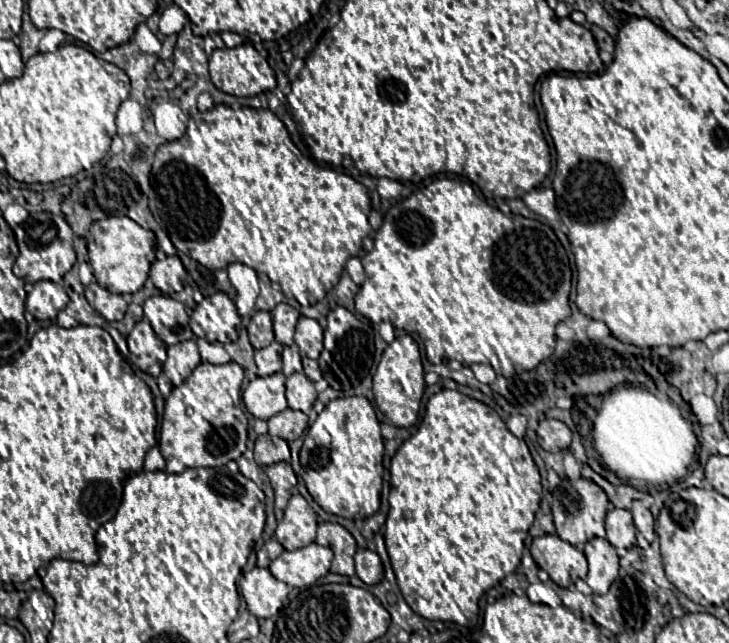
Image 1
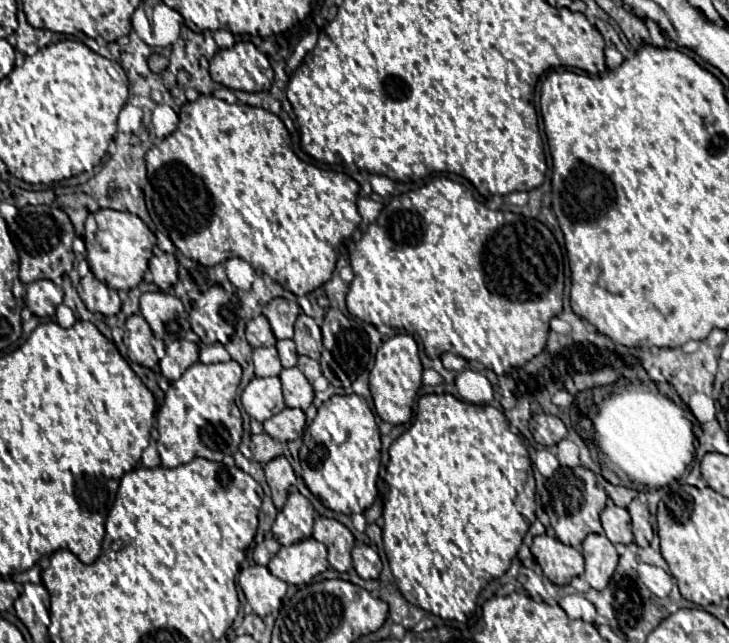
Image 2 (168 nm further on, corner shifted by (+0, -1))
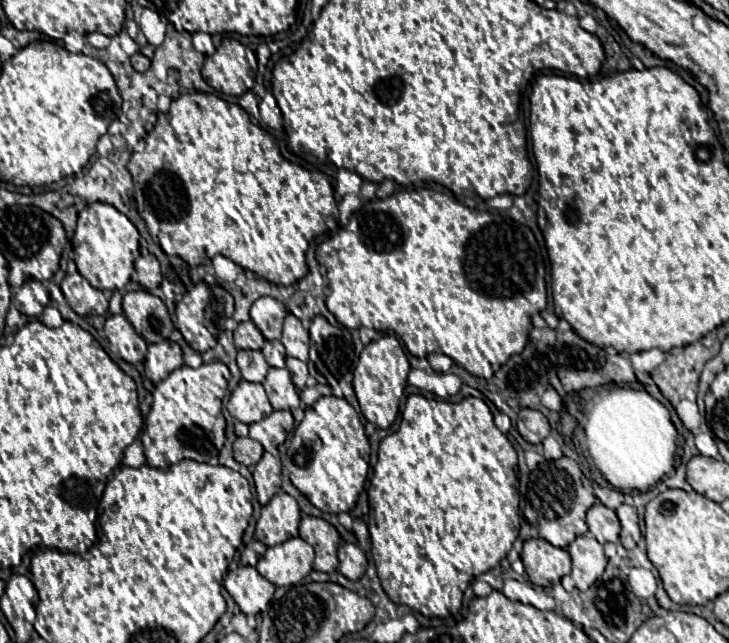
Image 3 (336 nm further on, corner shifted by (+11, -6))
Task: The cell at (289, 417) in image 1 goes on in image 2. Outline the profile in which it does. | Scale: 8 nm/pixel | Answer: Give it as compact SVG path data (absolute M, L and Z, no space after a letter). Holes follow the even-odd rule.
M284 409L278 415L266 419L264 423L264 431L278 439L280 443L288 443L298 439L304 433L306 427L306 415L302 409Z

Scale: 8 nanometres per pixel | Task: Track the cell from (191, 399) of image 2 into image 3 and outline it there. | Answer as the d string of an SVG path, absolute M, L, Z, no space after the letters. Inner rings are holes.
M223 362L201 364L199 368L181 366L173 370L153 392L153 406L147 416L141 442L147 464L153 468L167 468L183 458L195 462L209 462L219 454L225 442L223 396L229 382L229 368Z

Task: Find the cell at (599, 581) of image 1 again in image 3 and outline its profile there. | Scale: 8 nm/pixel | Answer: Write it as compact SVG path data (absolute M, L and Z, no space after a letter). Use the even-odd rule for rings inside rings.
M577 536L569 544L569 554L573 560L571 578L579 590L587 590L605 572L607 558L603 554L603 546L591 536Z

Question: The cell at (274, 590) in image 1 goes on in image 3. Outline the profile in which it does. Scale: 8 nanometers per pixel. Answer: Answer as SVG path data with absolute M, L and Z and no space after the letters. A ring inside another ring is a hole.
M239 566L237 570L231 570L223 584L241 612L247 616L265 612L275 594L275 586L265 580L253 566Z

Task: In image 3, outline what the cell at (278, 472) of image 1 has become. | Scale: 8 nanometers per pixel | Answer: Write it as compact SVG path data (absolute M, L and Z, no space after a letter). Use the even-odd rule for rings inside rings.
M265 452L253 470L253 480L255 480L259 502L261 502L261 506L265 506L279 492L279 484L281 484L281 462L279 462L279 458Z

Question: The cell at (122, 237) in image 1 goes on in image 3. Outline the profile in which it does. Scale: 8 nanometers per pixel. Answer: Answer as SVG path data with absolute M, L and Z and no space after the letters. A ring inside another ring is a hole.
M91 204L87 206L77 220L75 236L73 236L73 252L75 252L75 264L81 276L93 284L97 290L121 290L131 274L133 264L139 256L139 232L129 222L125 214L121 214L111 204Z

